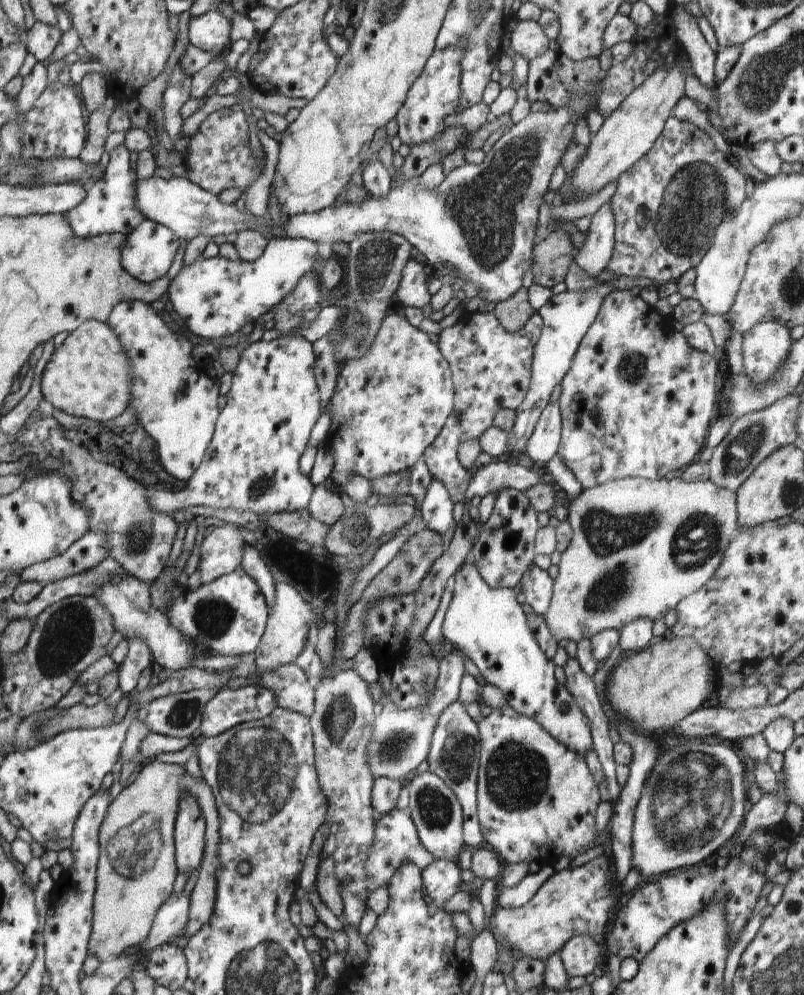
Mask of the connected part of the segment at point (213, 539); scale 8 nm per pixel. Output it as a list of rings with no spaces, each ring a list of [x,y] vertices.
[[[227,523],[206,534],[200,546],[200,584],[217,581],[220,576],[233,573],[242,562],[244,538],[238,526]]]

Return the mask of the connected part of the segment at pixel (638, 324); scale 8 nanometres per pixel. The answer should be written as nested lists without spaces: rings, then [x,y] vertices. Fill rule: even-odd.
[[[610,290],[610,294],[604,298],[602,307],[592,322],[592,326],[579,343],[578,351],[572,360],[568,374],[561,381],[562,394],[557,401],[562,418],[561,440],[557,455],[567,468],[572,470],[576,480],[583,490],[594,489],[596,486],[625,477],[637,477],[649,480],[660,480],[665,478],[668,472],[682,471],[697,460],[700,450],[704,448],[710,422],[717,410],[718,389],[716,388],[716,374],[718,374],[718,362],[715,358],[704,352],[690,347],[683,332],[678,332],[673,327],[670,318],[664,318],[650,304],[646,304],[637,295],[637,290]]]

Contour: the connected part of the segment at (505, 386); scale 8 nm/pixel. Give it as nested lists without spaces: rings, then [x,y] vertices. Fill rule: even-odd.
[[[535,311],[530,320],[518,330],[516,333],[508,333],[504,330],[504,326],[498,322],[498,318],[493,312],[465,312],[463,318],[456,322],[451,328],[444,328],[440,332],[440,340],[438,340],[438,348],[442,352],[442,356],[446,358],[452,372],[452,385],[454,386],[454,406],[452,413],[448,416],[444,428],[440,434],[436,436],[436,440],[426,448],[423,457],[430,474],[436,480],[444,482],[446,488],[450,492],[450,498],[454,503],[465,502],[465,492],[469,489],[472,482],[472,472],[466,470],[458,460],[458,448],[463,442],[471,439],[477,439],[492,427],[494,418],[501,408],[518,410],[518,406],[524,402],[524,396],[530,388],[530,380],[532,380],[532,358],[536,342],[540,338],[543,328],[542,318]]]

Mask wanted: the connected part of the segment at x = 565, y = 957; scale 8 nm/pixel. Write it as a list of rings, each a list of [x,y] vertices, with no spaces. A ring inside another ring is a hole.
[[[576,935],[565,945],[559,954],[564,962],[566,973],[573,977],[582,978],[592,974],[598,965],[598,958],[605,951],[601,941],[594,936]]]

